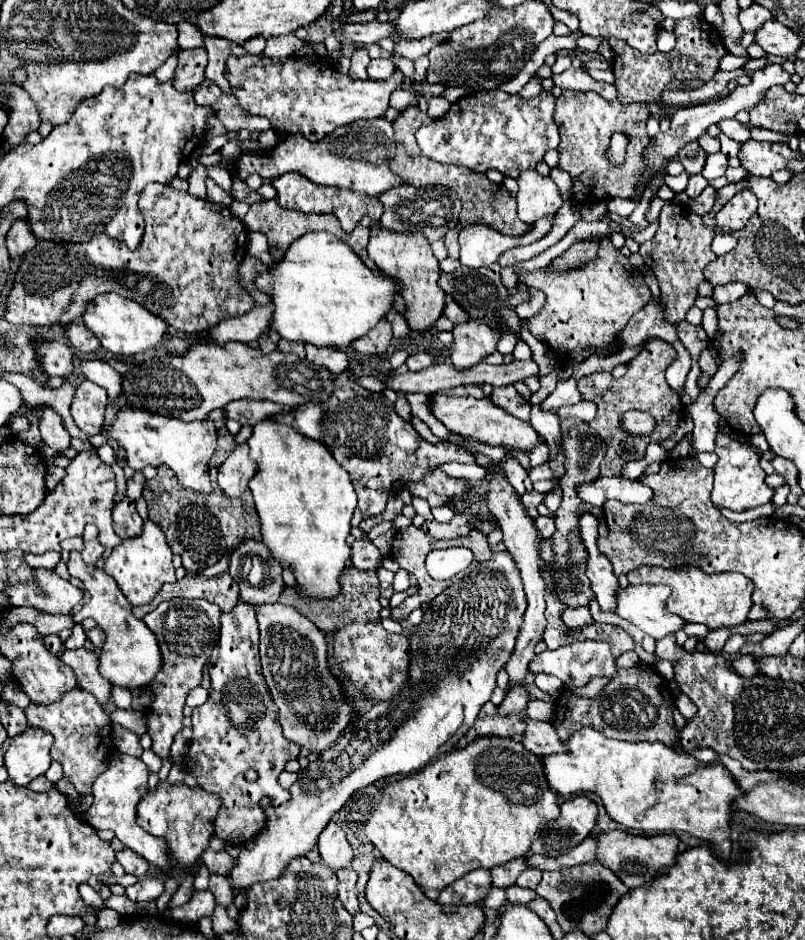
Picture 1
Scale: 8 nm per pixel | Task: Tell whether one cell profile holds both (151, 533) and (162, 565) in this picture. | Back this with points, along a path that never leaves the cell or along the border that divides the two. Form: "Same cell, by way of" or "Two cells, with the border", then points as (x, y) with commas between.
Same cell, by way of (156, 549)

